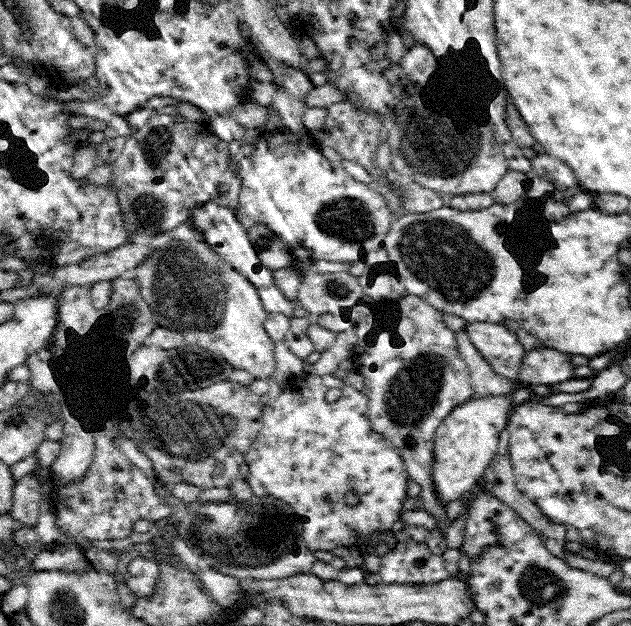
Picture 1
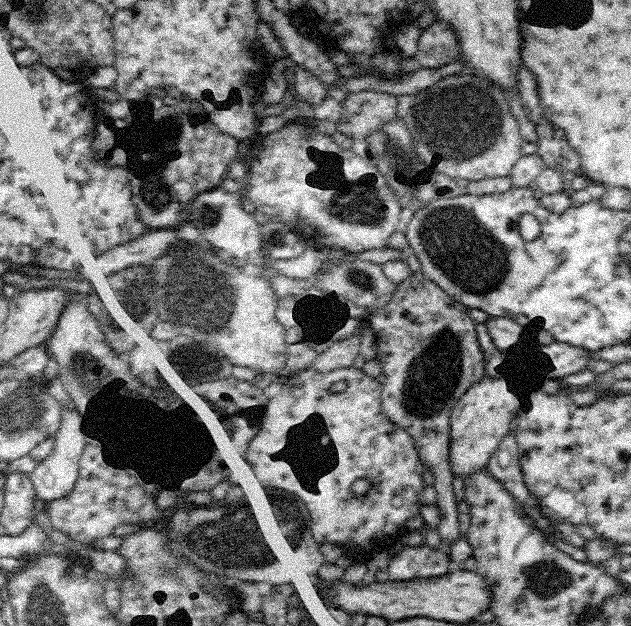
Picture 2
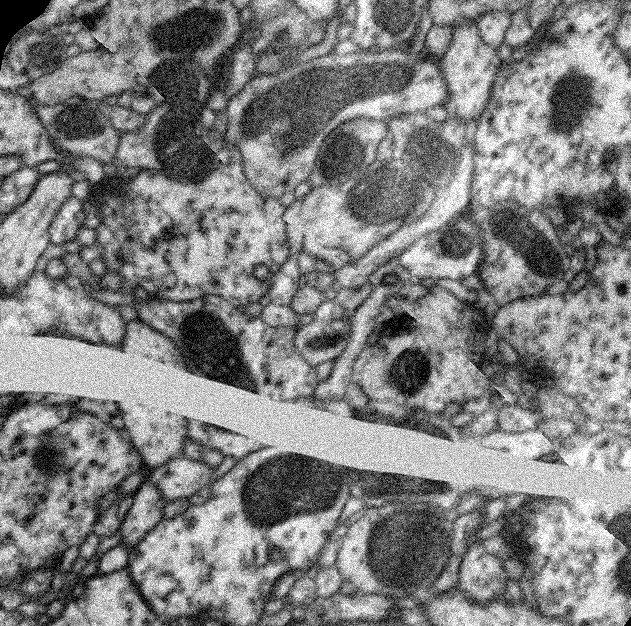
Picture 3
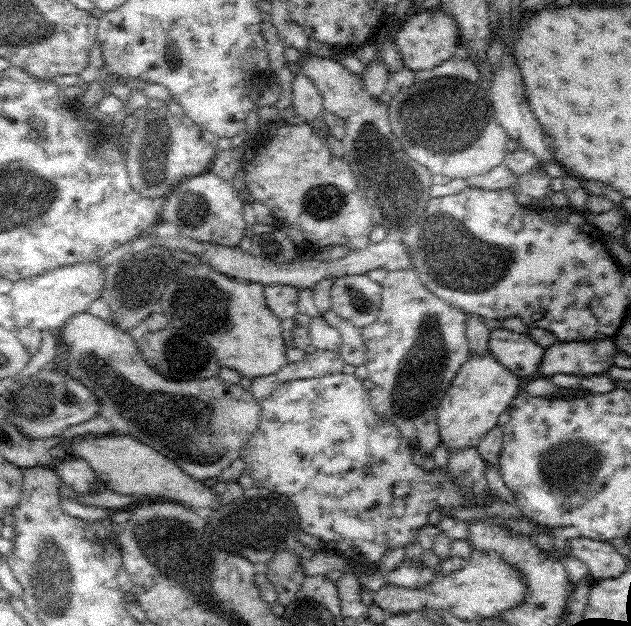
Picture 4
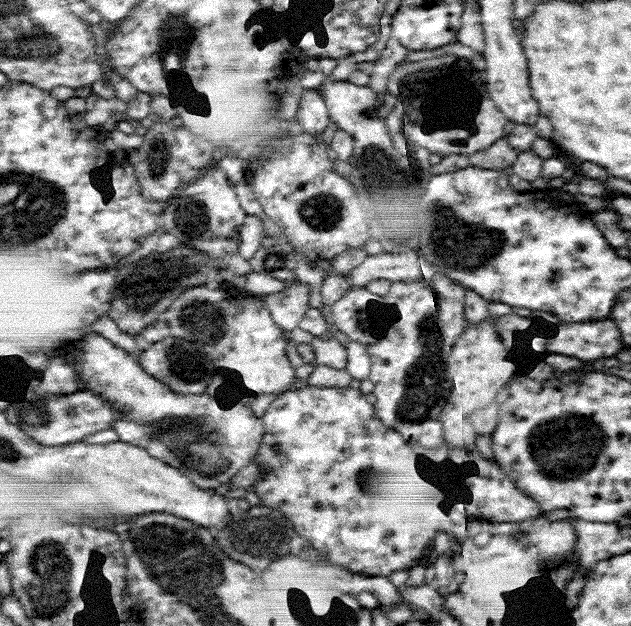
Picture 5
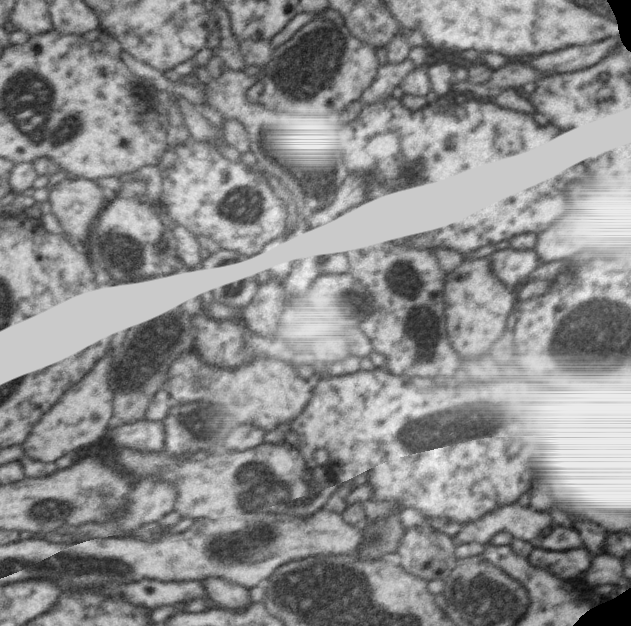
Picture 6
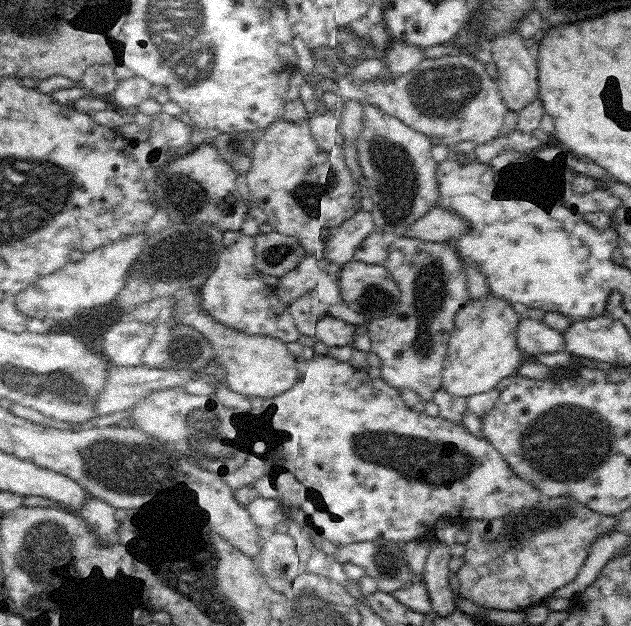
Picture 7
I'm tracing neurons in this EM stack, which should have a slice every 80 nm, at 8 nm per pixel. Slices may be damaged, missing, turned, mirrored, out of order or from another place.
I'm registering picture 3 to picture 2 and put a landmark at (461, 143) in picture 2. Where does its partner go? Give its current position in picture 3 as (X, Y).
(382, 533)

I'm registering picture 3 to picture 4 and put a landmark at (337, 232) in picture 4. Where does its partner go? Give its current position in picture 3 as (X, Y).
(385, 361)

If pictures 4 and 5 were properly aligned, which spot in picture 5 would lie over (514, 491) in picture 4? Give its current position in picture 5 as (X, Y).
(512, 476)

